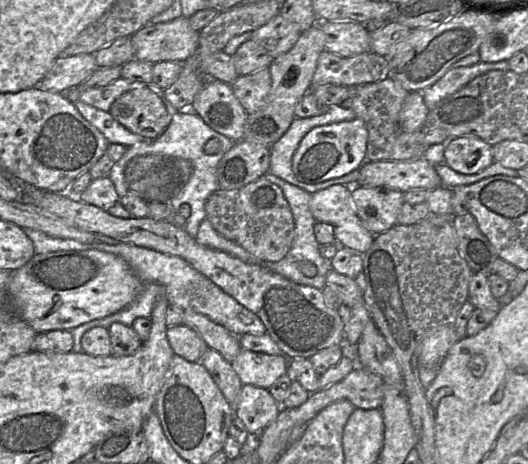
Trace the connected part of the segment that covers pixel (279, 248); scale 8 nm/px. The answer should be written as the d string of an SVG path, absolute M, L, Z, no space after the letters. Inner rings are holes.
M261 176L239 189L217 190L205 204L206 219L224 238L240 245L261 261L283 259L295 236L295 222L282 189Z

